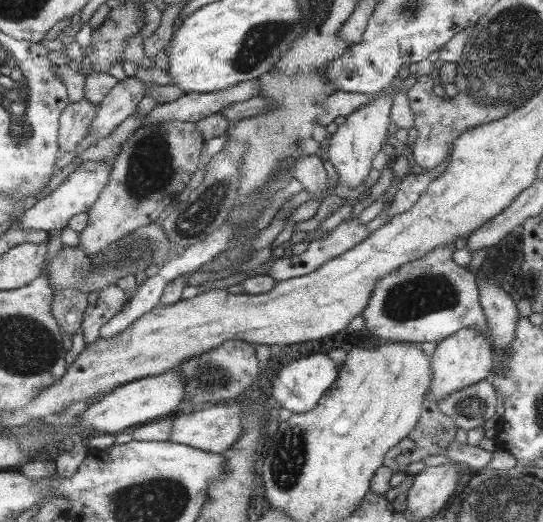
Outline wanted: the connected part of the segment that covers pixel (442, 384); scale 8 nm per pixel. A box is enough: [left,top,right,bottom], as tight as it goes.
[432,329,494,403]

